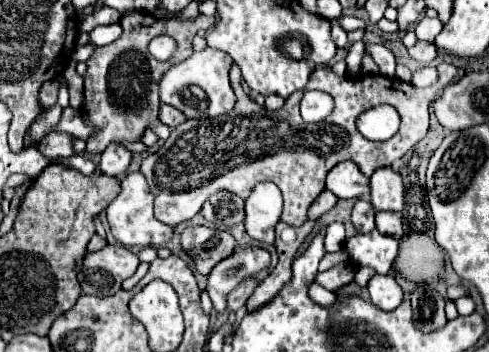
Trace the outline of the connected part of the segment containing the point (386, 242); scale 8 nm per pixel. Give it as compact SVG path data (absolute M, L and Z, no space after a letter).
M374 229L372 233L346 239L344 249L348 251L348 263L352 267L370 267L376 273L386 275L398 253L398 241L388 235L380 235Z

